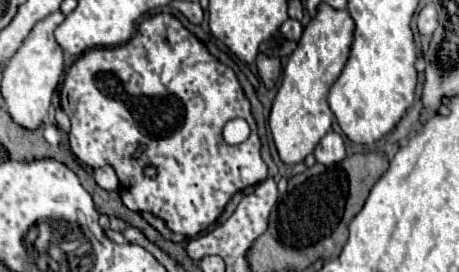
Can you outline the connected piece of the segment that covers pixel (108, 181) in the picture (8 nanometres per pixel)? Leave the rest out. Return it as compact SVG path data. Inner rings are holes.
M113 167L95 169L95 171L93 171L93 177L95 177L97 185L103 187L103 189L107 189L107 191L115 191L115 189L119 189L119 179L117 179Z

